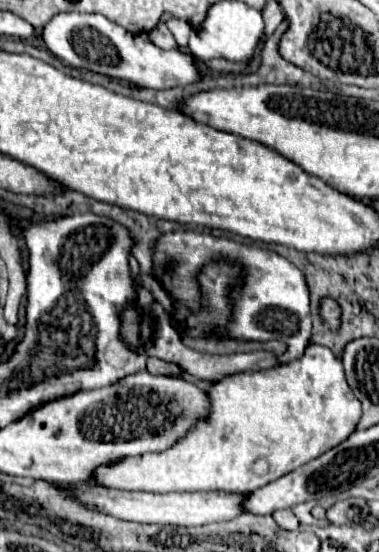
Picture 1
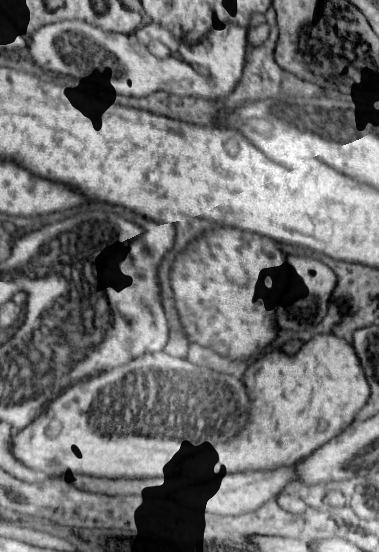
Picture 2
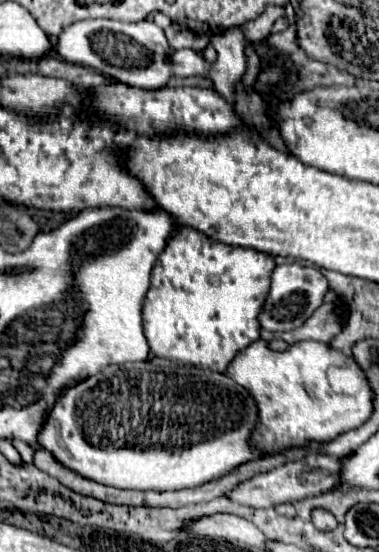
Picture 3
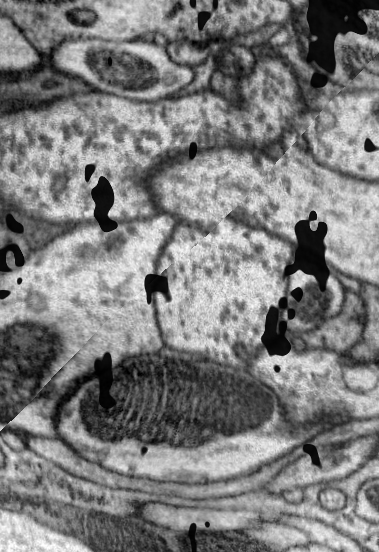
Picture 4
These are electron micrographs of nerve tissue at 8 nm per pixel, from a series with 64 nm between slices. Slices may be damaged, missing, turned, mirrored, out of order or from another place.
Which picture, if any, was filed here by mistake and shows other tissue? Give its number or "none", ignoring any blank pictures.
none

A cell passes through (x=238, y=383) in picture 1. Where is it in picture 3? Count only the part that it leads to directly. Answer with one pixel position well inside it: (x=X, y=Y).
(x=295, y=400)

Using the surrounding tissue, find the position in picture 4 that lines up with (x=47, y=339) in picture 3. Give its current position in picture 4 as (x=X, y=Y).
(x=36, y=351)

